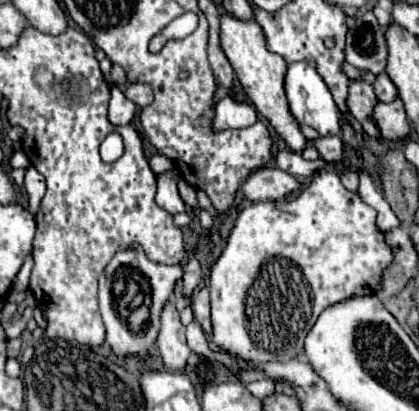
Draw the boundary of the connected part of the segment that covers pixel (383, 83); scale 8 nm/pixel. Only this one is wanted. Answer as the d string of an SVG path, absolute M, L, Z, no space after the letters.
M378 73L372 87L374 87L374 93L380 101L394 101L398 97L396 87L394 87L394 83L390 81L390 77L386 73Z

